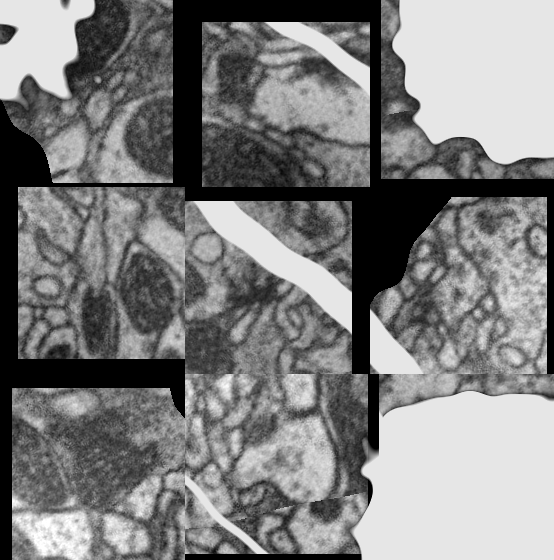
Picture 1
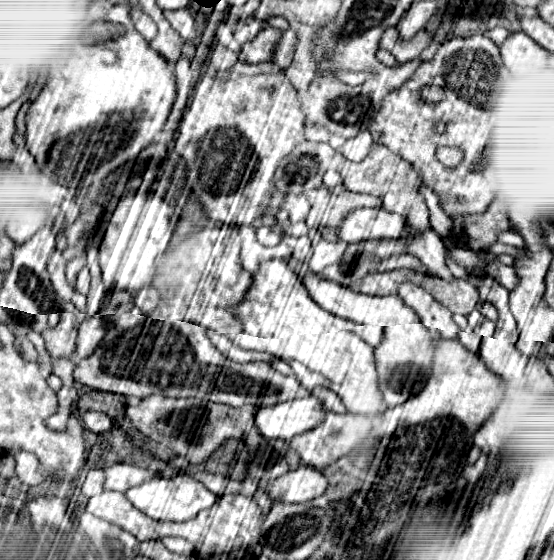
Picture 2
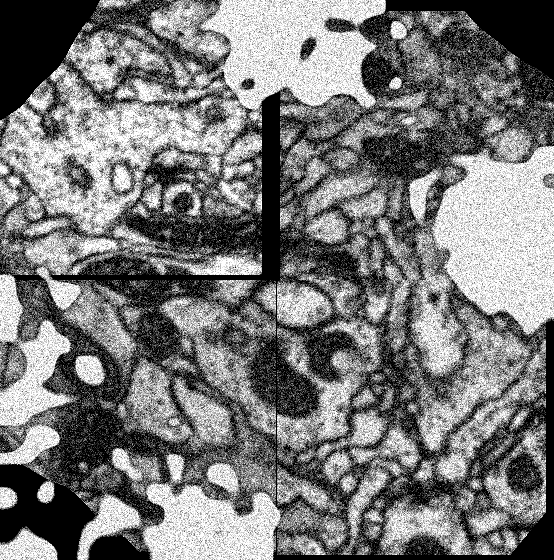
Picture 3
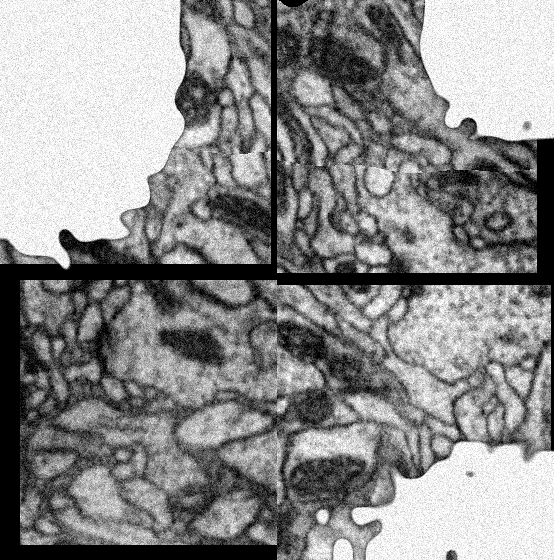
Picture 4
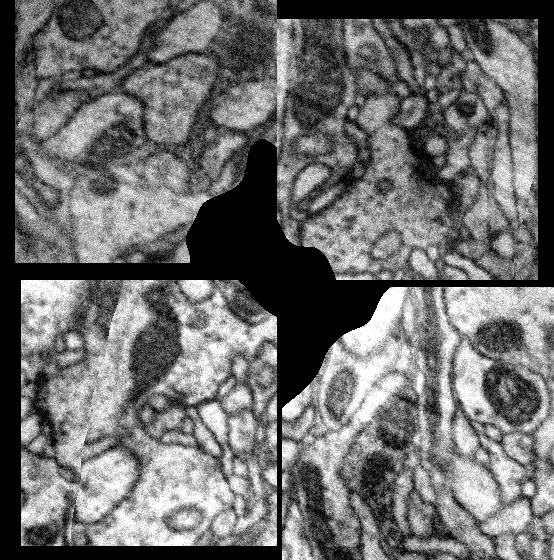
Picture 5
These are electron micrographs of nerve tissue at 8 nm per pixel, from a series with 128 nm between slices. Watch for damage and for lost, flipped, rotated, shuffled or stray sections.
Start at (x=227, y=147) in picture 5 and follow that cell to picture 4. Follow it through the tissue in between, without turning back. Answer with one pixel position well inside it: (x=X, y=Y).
(x=271, y=533)

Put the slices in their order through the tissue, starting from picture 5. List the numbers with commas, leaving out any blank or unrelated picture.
5, 4, 3, 1, 2

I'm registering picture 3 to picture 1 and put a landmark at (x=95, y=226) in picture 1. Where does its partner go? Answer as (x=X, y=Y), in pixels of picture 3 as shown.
(x=57, y=220)

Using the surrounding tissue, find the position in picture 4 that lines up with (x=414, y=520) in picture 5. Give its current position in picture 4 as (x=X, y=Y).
(x=335, y=129)

